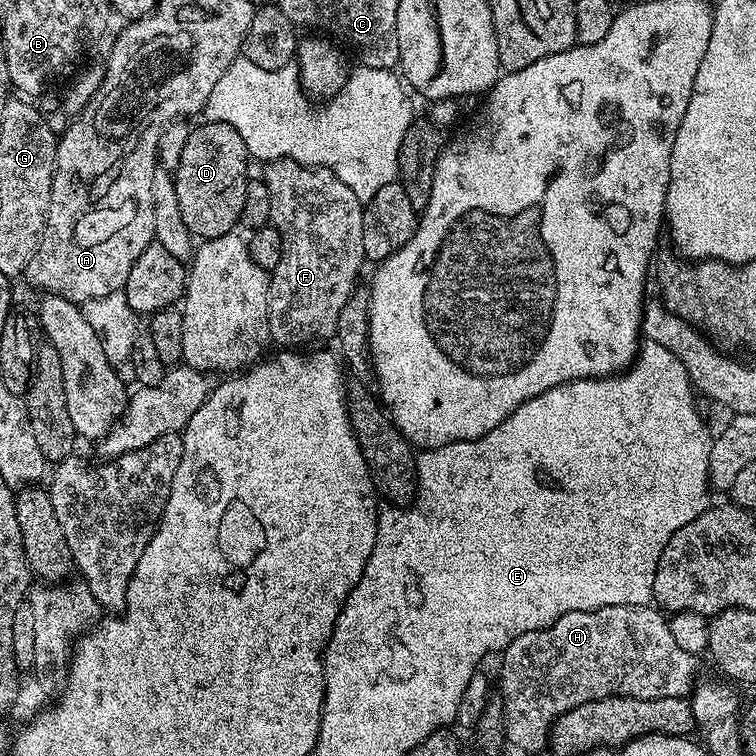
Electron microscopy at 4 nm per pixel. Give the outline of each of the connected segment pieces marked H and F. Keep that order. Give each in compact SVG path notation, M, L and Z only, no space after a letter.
M646 604L562 614L548 628L514 638L499 660L504 734L509 745L524 752L545 751L557 718L582 702L607 696L684 698L698 680L697 657L686 654L674 642L665 613Z
M269 160L263 165L262 179L270 190L270 224L282 234L282 258L270 270L268 281L268 329L275 343L288 350L316 346L319 340L332 340L338 330L342 306L357 291L360 267L366 264L362 246L364 204L329 168L314 168L293 160Z

